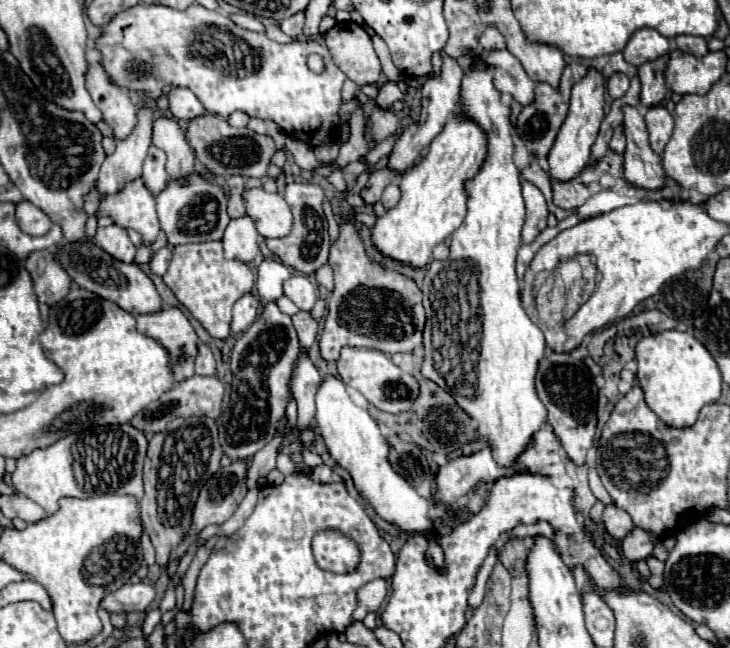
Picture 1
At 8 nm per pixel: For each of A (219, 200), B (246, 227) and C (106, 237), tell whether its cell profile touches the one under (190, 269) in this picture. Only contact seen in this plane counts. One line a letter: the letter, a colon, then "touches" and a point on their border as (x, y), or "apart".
A: touches (196, 242)
B: touches (232, 259)
C: apart

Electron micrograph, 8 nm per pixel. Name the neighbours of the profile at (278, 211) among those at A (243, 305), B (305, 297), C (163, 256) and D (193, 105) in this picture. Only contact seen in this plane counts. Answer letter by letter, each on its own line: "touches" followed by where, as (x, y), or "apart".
A: apart
B: apart
C: apart
D: apart

